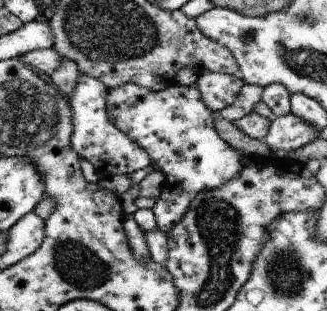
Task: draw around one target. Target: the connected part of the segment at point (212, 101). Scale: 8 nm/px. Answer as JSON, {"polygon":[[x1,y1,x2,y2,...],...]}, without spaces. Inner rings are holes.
{"polygon":[[203,72,197,79,201,101,212,112,220,112,235,103,244,82,238,75]]}

